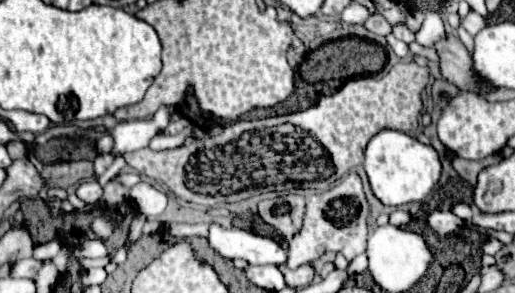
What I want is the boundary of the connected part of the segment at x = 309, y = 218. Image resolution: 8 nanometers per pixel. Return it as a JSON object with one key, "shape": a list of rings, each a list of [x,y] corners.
{"shape":[[[350,173],[340,181],[340,185],[310,195],[306,199],[306,215],[302,229],[292,237],[288,245],[288,263],[286,267],[296,269],[304,263],[314,263],[324,253],[342,253],[346,259],[354,259],[356,255],[366,251],[366,237],[368,237],[368,217],[370,205],[362,191],[362,181],[358,173]]]}

